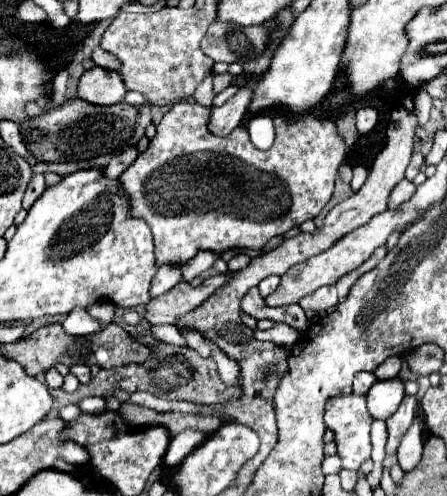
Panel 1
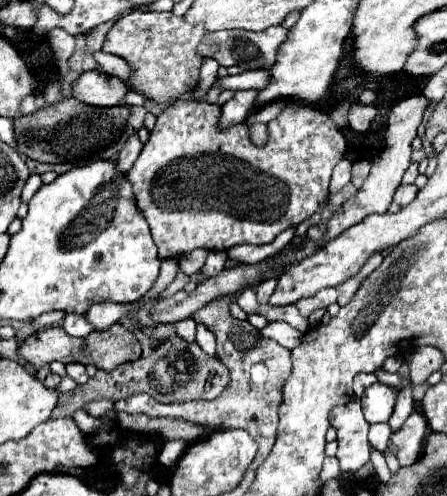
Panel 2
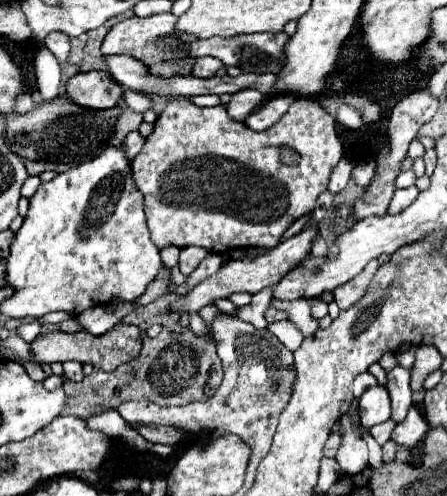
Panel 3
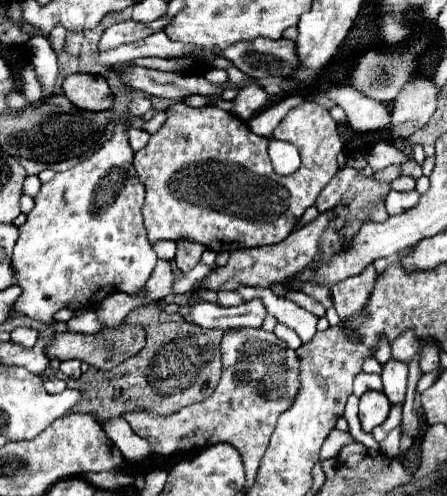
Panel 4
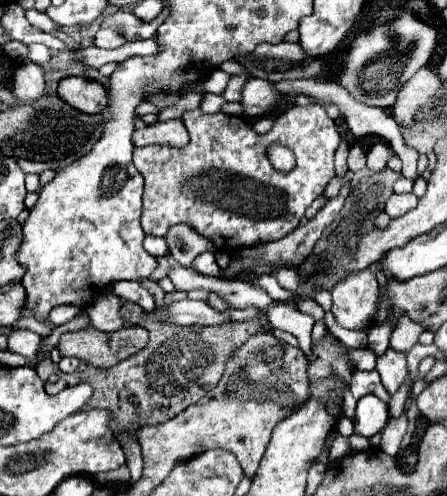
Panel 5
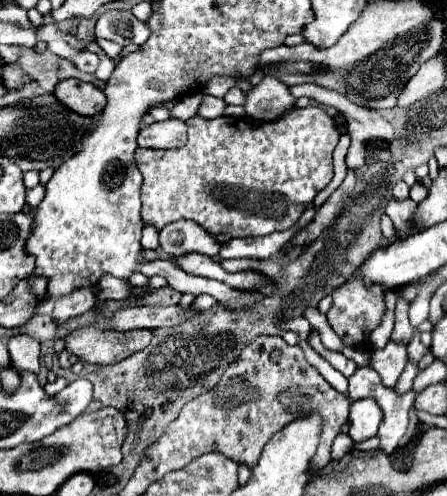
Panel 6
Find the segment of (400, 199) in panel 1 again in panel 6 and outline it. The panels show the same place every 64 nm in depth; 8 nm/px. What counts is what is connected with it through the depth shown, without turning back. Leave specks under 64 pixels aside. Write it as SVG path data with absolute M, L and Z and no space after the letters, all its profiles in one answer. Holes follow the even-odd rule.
M390 200L390 202L388 202L386 214L392 218L398 236L404 236L404 234L412 234L412 232L414 232L412 216L414 216L416 208L418 208L418 206L416 206L414 200L404 200L404 202Z

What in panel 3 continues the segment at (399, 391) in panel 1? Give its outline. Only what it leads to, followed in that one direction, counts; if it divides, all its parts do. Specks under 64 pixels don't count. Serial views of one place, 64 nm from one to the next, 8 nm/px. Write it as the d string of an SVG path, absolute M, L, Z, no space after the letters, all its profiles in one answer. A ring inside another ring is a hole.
M384 386L370 388L360 396L360 422L364 428L372 428L380 422L386 422L390 418L390 400Z

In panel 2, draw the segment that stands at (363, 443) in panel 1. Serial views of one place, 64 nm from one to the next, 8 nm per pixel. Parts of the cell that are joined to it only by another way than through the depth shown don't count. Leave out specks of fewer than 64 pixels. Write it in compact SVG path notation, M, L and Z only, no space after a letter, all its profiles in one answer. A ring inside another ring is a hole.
M360 398L350 400L348 404L334 408L330 422L338 432L338 452L340 468L346 474L356 474L370 460L370 442L368 442L368 422L364 420Z

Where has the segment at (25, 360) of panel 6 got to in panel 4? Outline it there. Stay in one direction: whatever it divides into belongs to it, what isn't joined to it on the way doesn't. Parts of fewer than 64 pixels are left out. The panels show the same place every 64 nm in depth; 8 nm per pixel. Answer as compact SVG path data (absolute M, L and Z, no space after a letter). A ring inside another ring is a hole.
M16 328L10 334L10 342L22 346L22 348L32 348L38 340L38 332L34 328Z

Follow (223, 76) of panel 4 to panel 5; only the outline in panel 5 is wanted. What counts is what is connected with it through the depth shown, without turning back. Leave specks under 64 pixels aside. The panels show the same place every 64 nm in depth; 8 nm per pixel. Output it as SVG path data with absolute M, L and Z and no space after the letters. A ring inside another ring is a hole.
M220 68L214 69L204 80L205 92L221 95L228 84L229 75Z

